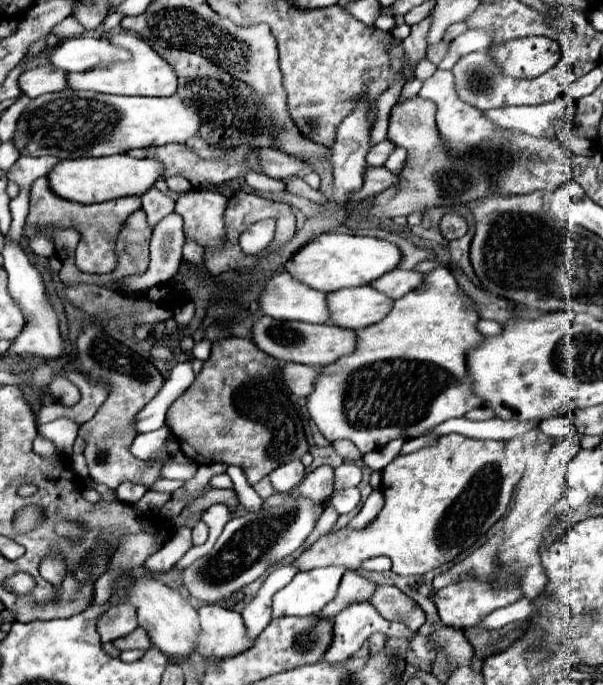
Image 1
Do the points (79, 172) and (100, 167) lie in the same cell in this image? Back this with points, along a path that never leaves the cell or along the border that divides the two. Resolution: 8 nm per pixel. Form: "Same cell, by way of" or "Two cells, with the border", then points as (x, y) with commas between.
Same cell, by way of (89, 172)

